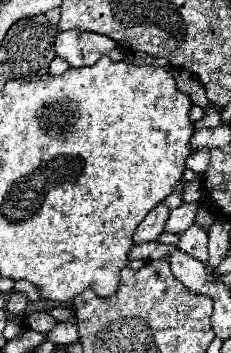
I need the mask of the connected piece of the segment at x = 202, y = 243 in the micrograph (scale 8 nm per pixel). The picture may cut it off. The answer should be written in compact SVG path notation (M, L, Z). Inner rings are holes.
M195 222L191 228L187 228L181 234L181 238L177 242L177 248L183 250L185 254L193 256L195 260L207 264L207 260L209 260L209 252L207 252L207 230L201 224Z

